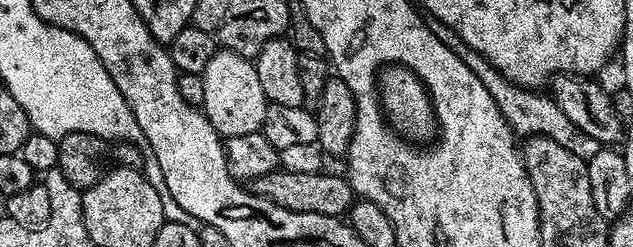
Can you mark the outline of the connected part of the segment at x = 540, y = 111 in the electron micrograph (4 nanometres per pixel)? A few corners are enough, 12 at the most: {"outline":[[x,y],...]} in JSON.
{"outline":[[438,18],[431,32],[479,76],[514,134],[586,160],[599,143],[548,93],[507,80]]}

